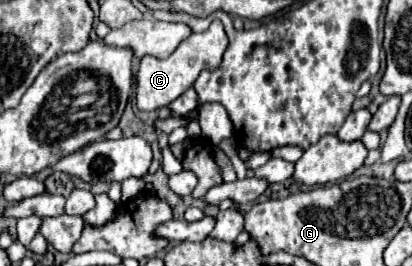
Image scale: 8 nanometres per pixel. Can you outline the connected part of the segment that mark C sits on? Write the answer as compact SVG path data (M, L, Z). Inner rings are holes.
M214 20L206 32L192 34L190 38L186 38L166 60L144 56L140 60L140 70L138 70L136 106L140 110L158 110L162 106L168 106L172 100L176 100L180 94L192 88L202 70L216 70L220 66L226 48L228 48L228 36L224 32L224 26L220 20Z

